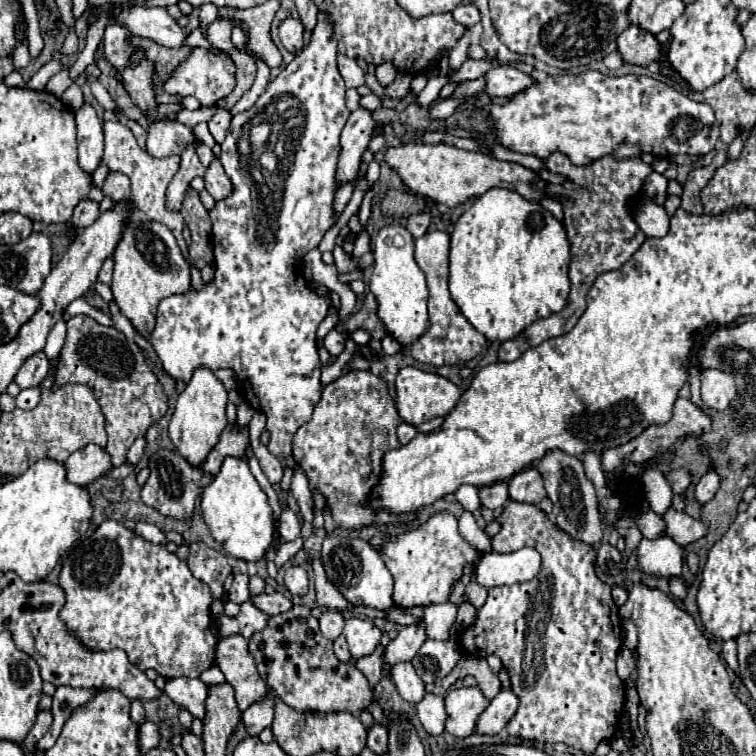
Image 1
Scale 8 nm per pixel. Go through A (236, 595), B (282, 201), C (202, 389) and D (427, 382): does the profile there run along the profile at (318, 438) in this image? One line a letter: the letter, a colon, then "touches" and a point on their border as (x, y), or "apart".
A: apart
B: touches (303, 425)
C: apart
D: touches (396, 407)

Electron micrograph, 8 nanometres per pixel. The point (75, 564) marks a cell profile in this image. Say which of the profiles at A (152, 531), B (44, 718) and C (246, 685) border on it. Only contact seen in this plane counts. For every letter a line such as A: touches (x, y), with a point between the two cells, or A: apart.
A: touches (147, 540)
B: apart
C: touches (215, 650)

